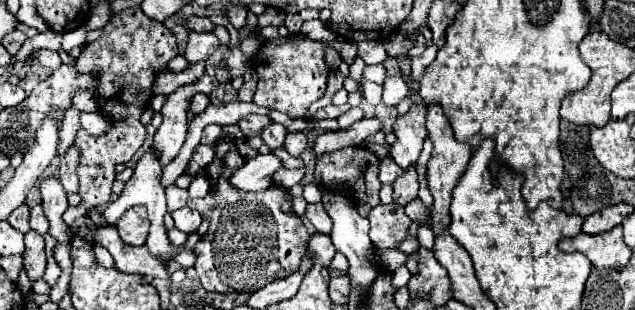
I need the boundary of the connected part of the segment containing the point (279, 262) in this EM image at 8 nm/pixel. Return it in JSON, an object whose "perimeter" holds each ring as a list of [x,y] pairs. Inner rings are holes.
{"perimeter":[[[223,141],[215,145],[215,149],[217,157],[211,165],[207,165],[207,177],[211,179],[209,195],[187,201],[191,209],[197,209],[209,221],[209,231],[195,245],[195,271],[207,291],[255,293],[257,289],[277,279],[285,279],[289,273],[299,269],[311,235],[303,221],[293,213],[285,189],[269,187],[261,193],[247,193],[229,185],[227,179],[231,173],[245,163],[245,159],[237,153],[235,143]]]}

